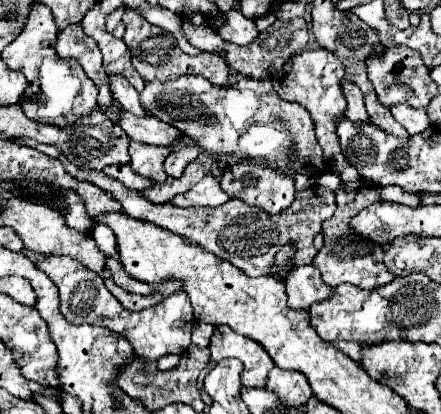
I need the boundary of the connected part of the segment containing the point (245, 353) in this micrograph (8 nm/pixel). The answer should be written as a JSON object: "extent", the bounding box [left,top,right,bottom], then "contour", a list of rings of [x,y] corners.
{"extent":[209,326,275,388],"contour":[[[215,326],[215,334],[211,336],[209,352],[211,352],[209,366],[217,364],[223,358],[239,358],[245,366],[243,374],[241,374],[243,386],[265,388],[267,376],[269,376],[271,368],[275,366],[275,362],[267,354],[267,350],[259,342],[255,342],[247,336],[241,336],[227,326]]]}

